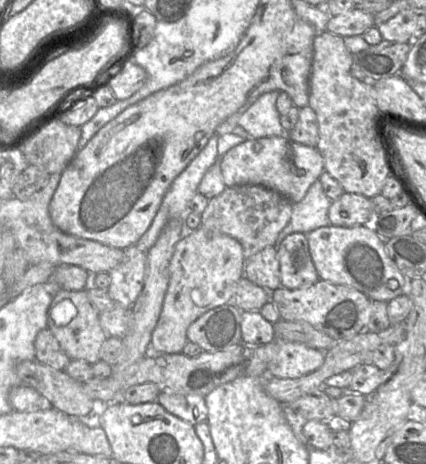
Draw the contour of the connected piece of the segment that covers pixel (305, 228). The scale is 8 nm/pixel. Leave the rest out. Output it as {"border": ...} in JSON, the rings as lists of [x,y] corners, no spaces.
{"border":[[[316,180],[305,197],[300,202],[293,203],[291,219],[279,233],[274,246],[278,248],[289,234],[308,234],[317,228],[331,225],[328,218],[331,203],[323,191],[321,182]]]}

